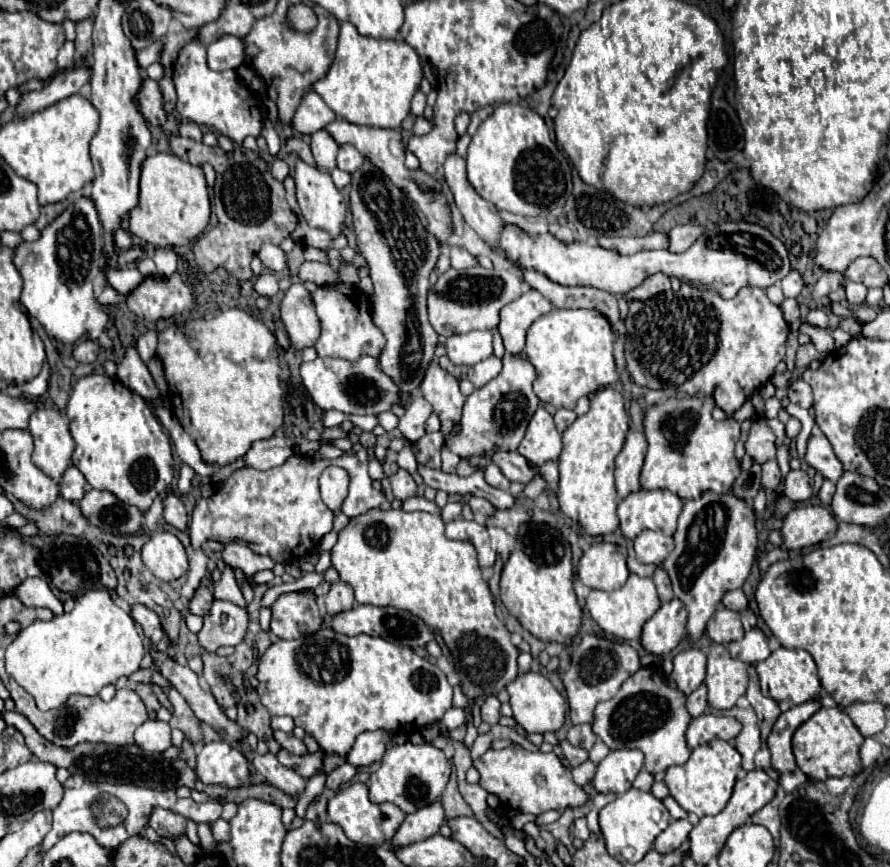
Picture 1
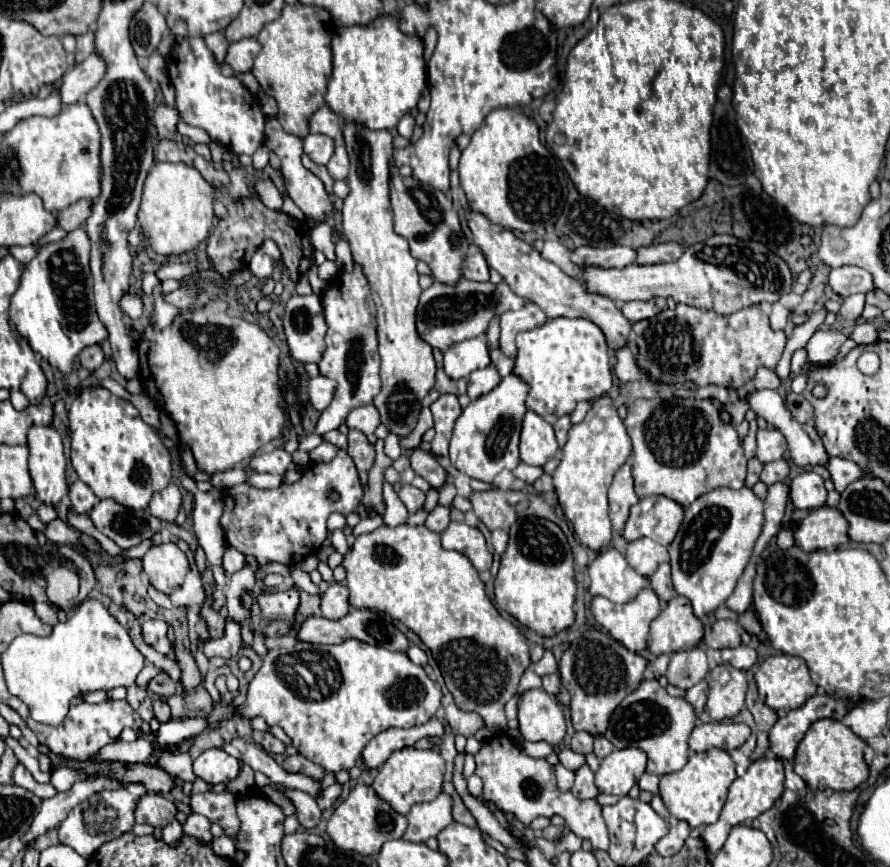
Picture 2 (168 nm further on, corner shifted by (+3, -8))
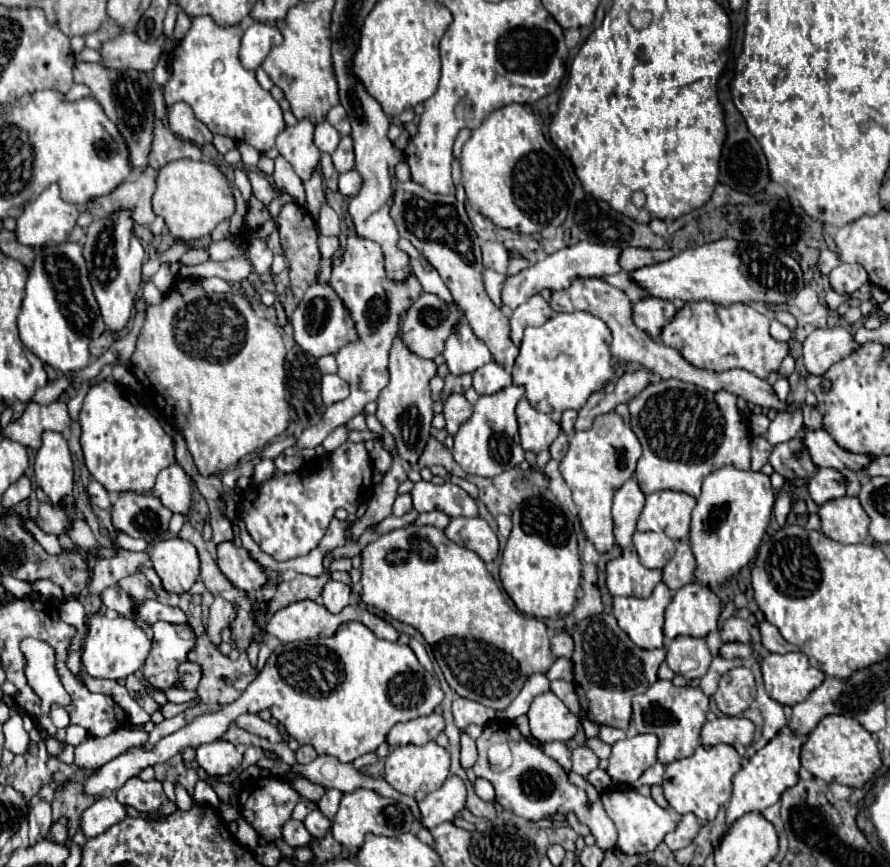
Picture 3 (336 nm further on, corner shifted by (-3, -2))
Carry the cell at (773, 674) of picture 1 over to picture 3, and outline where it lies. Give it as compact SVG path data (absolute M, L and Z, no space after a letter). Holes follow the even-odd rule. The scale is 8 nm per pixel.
M803 652L769 654L761 660L761 670L767 694L783 706L803 702L825 680L825 674L813 668Z

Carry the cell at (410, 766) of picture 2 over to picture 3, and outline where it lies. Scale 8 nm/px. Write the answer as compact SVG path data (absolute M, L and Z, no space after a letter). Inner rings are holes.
M427 742L425 746L397 746L391 750L391 754L387 756L385 762L385 774L383 778L401 794L413 796L417 802L423 800L429 792L437 790L439 786L443 786L443 782L449 776L449 752L445 748L441 748L435 742Z

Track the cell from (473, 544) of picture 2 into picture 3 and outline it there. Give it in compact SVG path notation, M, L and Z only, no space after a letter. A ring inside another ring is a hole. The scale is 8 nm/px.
M475 516L475 518L453 518L445 528L445 536L455 544L469 548L479 554L483 562L491 562L497 558L499 542L491 526Z

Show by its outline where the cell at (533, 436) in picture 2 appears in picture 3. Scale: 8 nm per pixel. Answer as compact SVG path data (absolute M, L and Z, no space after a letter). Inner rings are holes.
M525 398L519 400L515 412L519 422L521 446L535 454L541 450L547 450L559 434L559 424L555 424L547 414L533 410Z

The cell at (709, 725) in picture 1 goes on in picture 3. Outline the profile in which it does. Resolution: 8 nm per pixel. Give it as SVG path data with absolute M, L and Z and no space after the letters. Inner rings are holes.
M721 716L715 720L705 722L701 730L701 740L705 746L715 746L719 742L737 746L743 744L745 748L751 744L755 734L755 724L743 716Z

